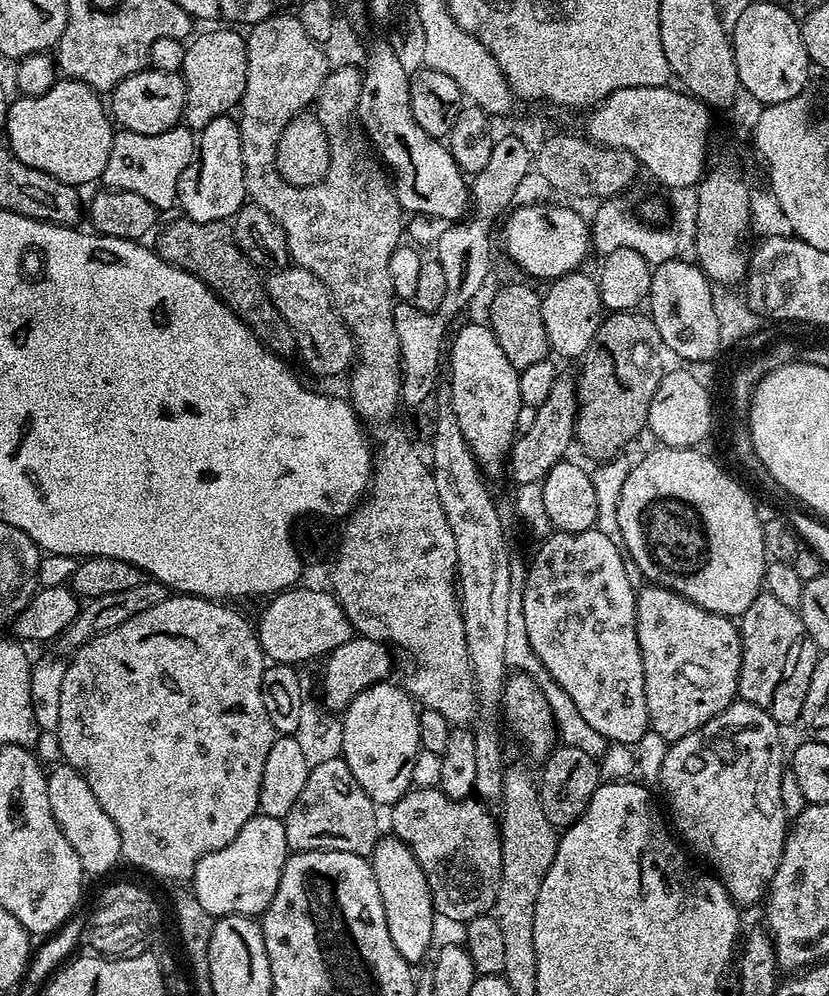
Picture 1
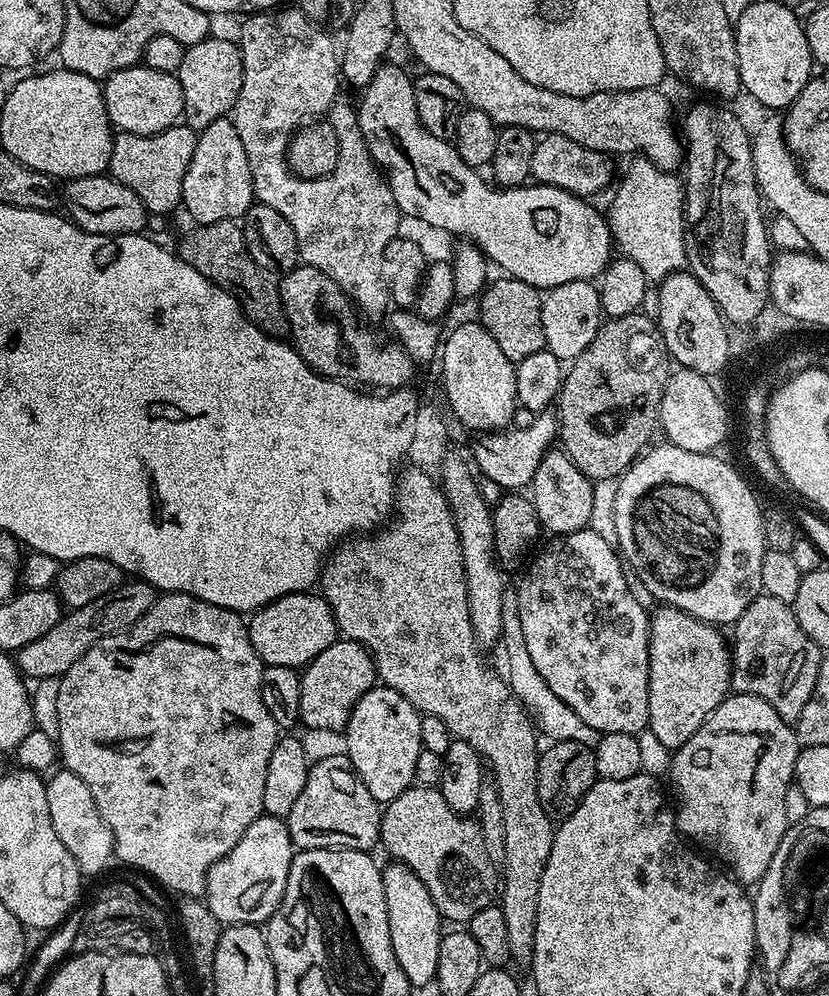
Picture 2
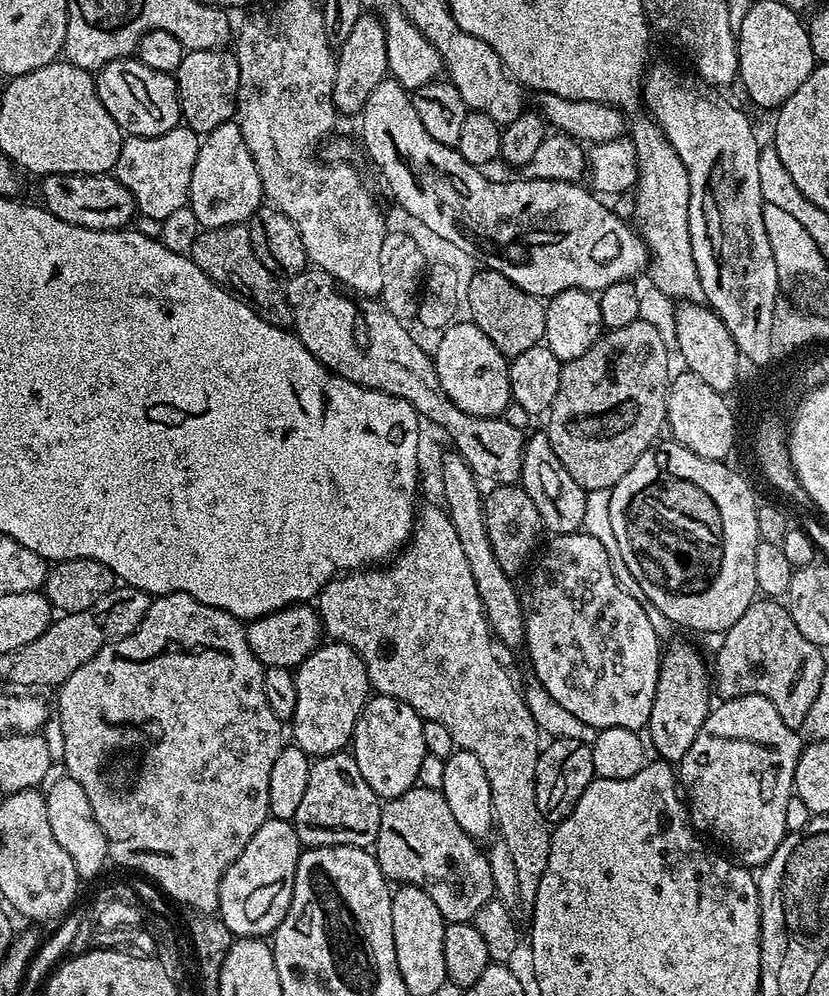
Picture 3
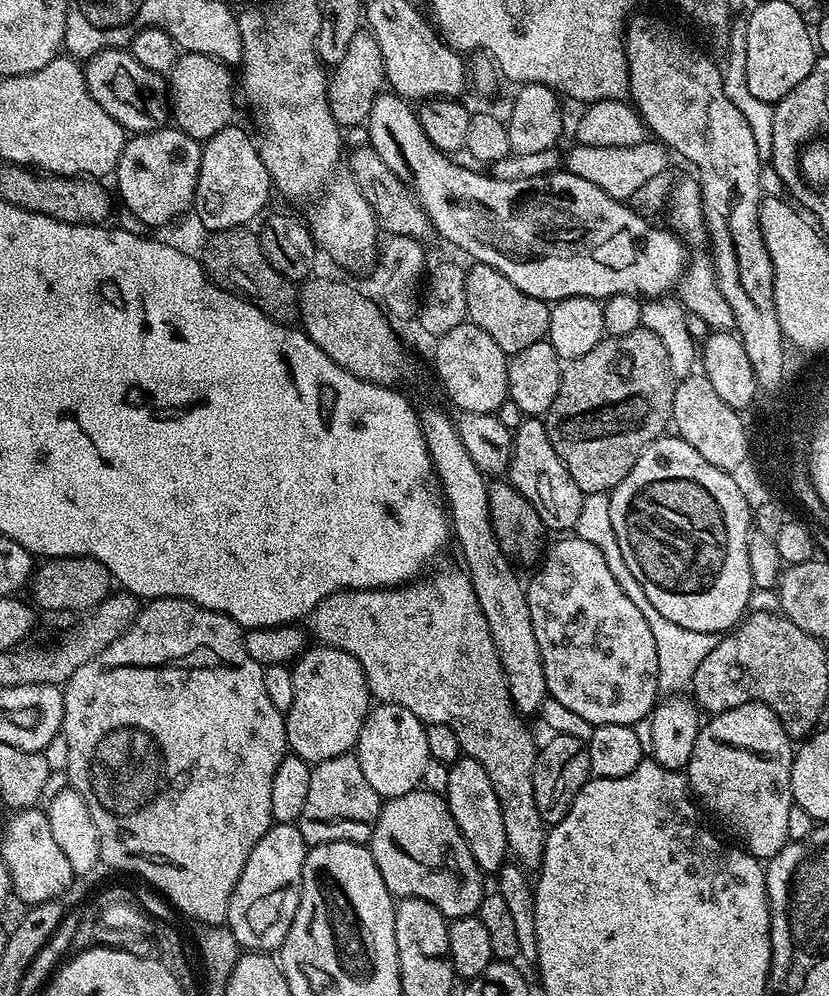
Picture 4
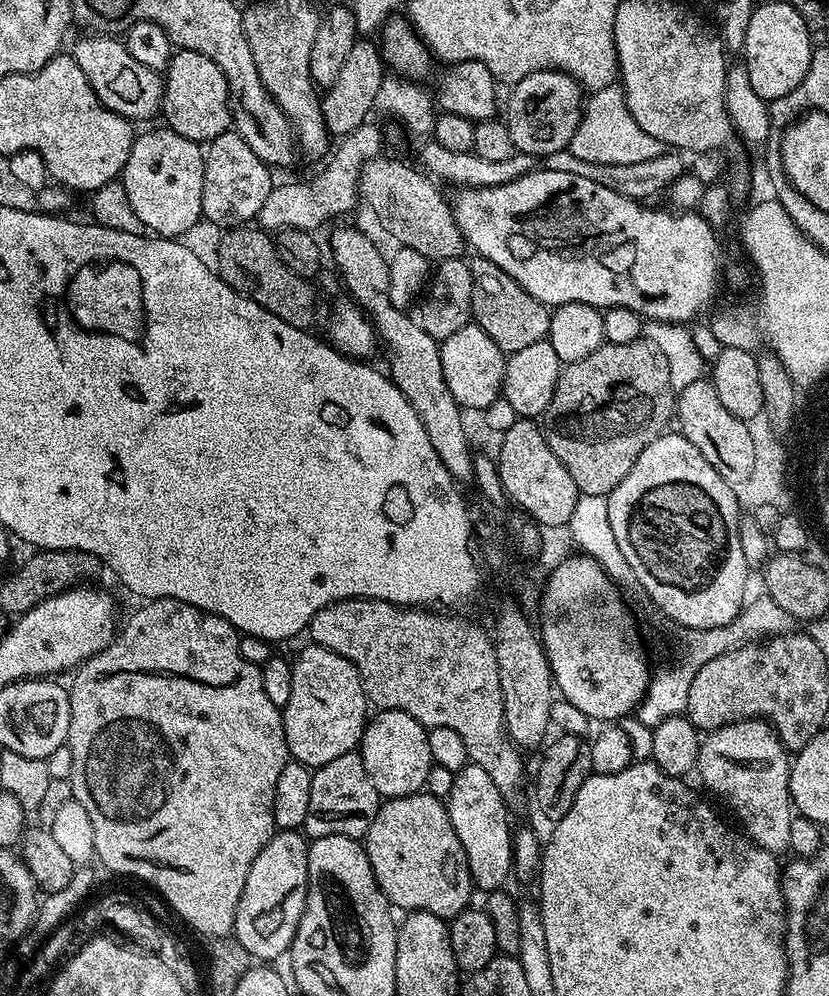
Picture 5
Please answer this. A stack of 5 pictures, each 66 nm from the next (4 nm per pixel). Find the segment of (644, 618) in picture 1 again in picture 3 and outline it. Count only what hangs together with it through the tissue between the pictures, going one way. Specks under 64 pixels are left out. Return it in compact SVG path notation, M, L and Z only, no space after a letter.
M692 644L667 645L662 652L660 681L646 729L647 743L659 759L678 762L694 746L694 738L704 730L710 711L708 692L710 696L710 668L704 665L699 650Z

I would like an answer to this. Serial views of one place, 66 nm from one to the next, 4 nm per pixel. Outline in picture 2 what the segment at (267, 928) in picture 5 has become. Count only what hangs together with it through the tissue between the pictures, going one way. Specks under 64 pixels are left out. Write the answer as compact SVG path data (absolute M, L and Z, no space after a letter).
M262 814L250 822L246 834L238 838L238 846L210 866L203 895L210 914L214 914L214 918L218 918L224 926L267 925L284 897L293 855L294 845L287 823L281 817Z

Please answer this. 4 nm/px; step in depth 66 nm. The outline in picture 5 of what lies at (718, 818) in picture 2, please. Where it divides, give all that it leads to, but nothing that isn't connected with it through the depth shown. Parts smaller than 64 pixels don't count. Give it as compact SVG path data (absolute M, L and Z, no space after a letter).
M763 718L735 720L732 724L707 733L700 745L698 773L700 780L720 800L728 803L728 808L741 820L743 831L748 839L773 854L787 853L790 842L790 822L794 819L792 795L788 789L790 753L776 736L772 725Z

